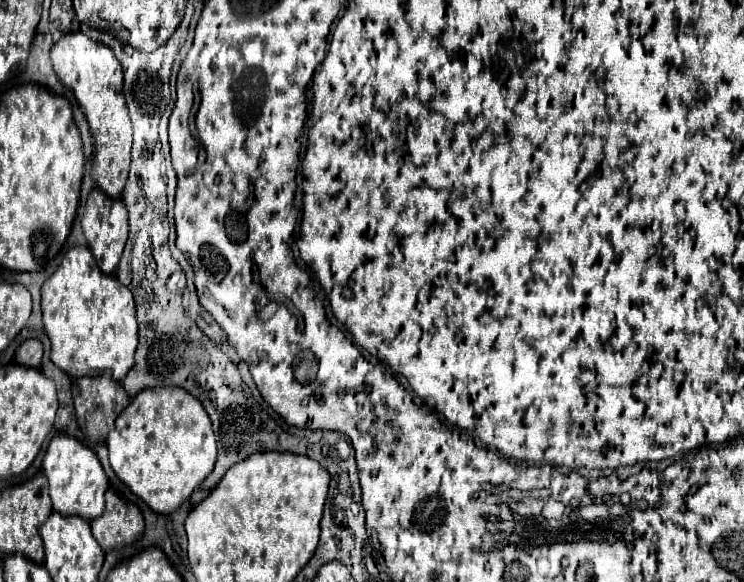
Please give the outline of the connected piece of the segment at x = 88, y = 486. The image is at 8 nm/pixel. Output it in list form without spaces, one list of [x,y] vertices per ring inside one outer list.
[[[56,435],[42,461],[44,475],[48,479],[48,489],[56,513],[78,515],[82,519],[96,519],[104,511],[104,493],[108,489],[108,477],[92,449],[82,445],[70,435]]]

